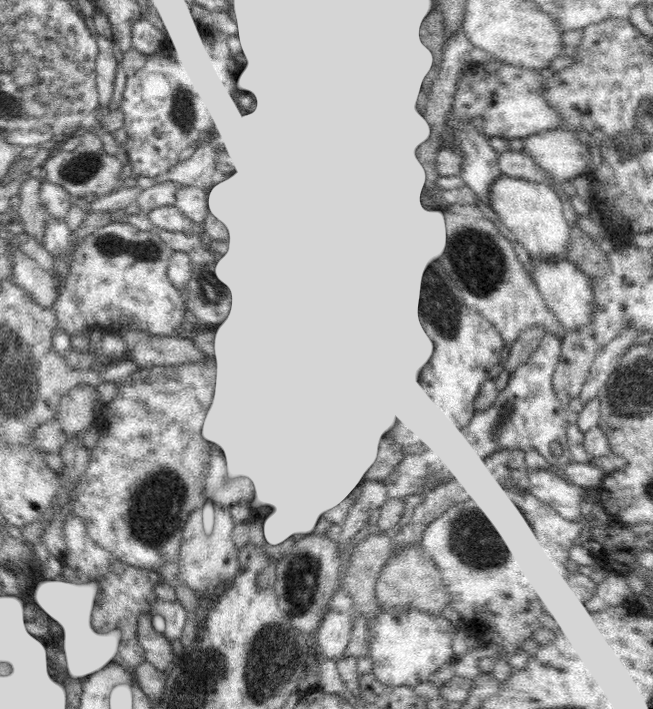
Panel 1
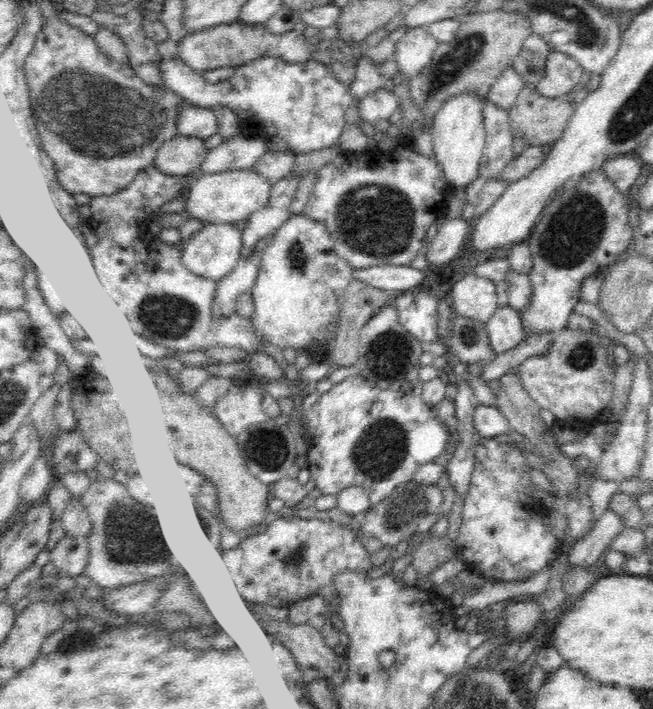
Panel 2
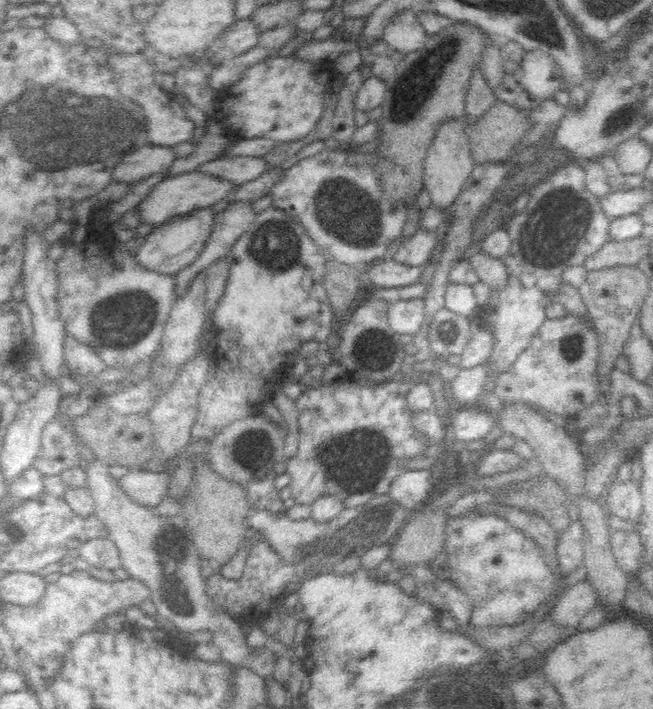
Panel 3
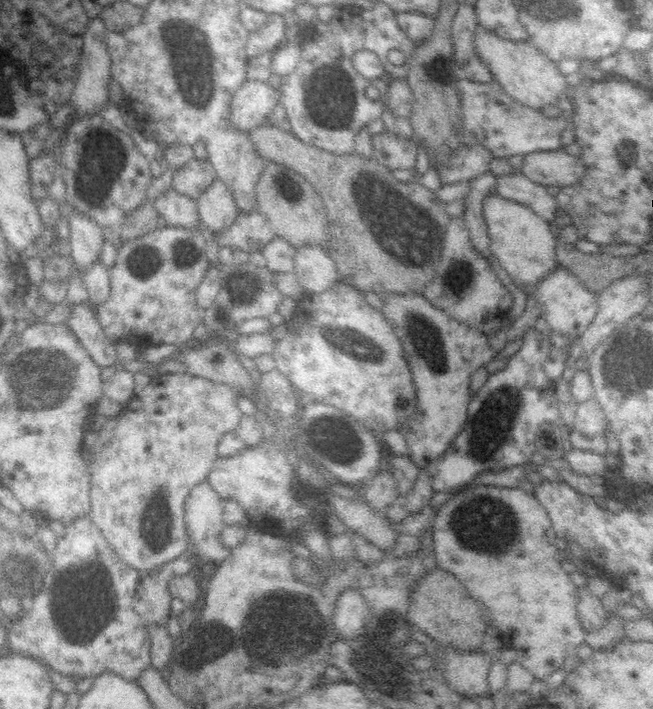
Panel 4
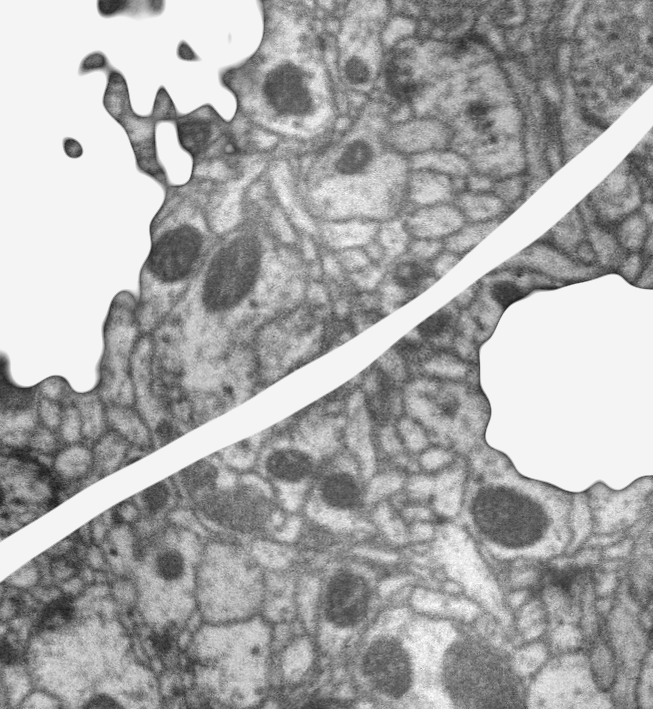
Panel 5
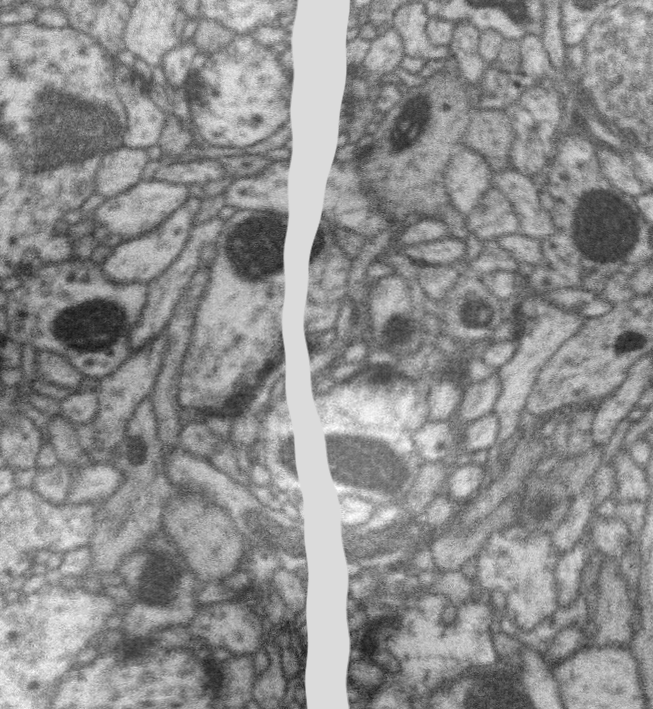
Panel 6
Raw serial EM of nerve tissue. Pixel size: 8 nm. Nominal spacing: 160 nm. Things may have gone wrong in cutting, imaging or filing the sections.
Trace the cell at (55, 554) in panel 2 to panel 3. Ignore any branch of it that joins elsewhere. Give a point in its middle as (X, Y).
(101, 553)

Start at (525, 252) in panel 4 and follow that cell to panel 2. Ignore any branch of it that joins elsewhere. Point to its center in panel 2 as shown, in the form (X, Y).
(226, 198)

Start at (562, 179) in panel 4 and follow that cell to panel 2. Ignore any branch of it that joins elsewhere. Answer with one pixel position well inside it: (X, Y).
(181, 155)

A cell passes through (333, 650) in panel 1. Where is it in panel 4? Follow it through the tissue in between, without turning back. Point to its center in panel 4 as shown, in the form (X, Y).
(349, 611)

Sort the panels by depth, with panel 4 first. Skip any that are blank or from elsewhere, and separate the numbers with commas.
4, 1, 5, 6, 3, 2

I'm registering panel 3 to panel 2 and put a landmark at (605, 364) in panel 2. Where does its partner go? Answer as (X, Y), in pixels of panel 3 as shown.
(601, 359)

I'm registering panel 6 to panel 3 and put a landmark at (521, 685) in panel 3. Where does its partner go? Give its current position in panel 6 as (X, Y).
(541, 700)

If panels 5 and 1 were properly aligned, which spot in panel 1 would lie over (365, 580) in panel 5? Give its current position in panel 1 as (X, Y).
(286, 578)

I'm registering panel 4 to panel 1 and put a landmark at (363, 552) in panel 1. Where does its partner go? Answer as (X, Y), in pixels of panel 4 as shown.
(381, 558)

